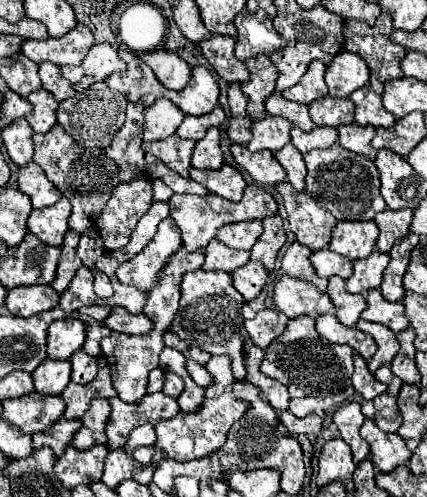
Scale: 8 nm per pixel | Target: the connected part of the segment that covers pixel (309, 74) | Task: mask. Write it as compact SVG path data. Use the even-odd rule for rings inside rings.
M311 62L305 76L293 86L293 88L287 88L283 90L283 98L291 100L291 102L301 102L301 104L311 104L315 102L317 98L323 98L327 96L327 84L323 80L325 76L325 70L327 66L321 64L321 62Z

